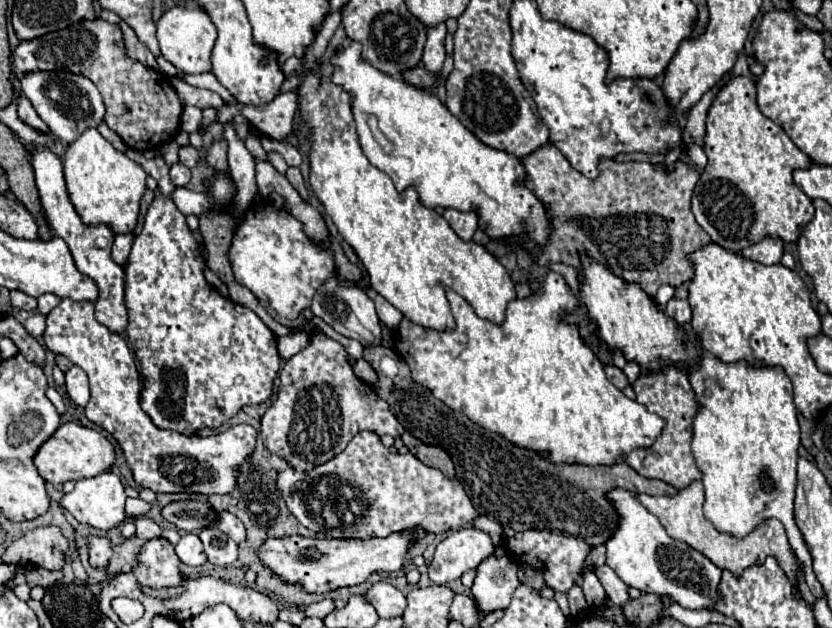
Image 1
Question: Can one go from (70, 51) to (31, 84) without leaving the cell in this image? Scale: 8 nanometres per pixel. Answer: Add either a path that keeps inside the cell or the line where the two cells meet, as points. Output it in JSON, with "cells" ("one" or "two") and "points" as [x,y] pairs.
{"cells":"two","points":[[17,83],[28,73],[35,72],[67,70],[67,72],[83,75],[96,85],[100,95],[103,97],[105,122]]}

